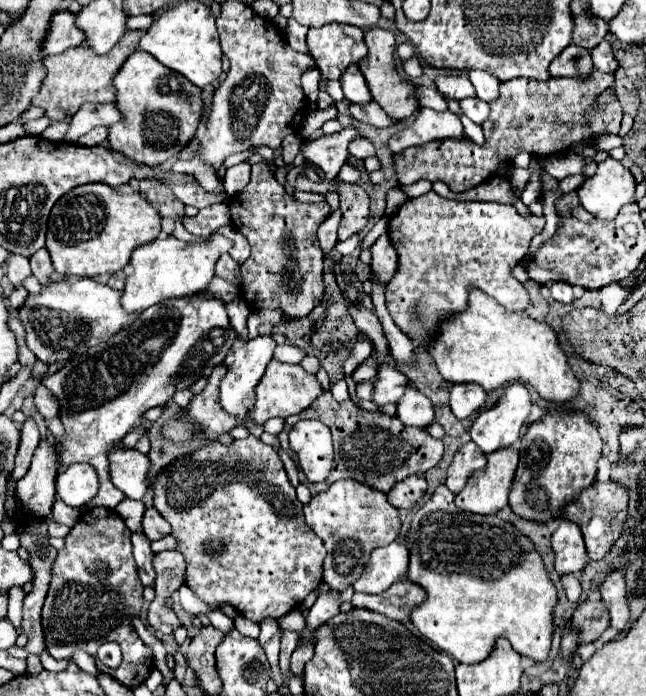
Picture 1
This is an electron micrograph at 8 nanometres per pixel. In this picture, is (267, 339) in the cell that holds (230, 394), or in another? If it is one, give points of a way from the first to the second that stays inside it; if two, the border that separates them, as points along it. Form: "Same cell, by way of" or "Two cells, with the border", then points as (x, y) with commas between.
Same cell, by way of (233, 394), (245, 374)

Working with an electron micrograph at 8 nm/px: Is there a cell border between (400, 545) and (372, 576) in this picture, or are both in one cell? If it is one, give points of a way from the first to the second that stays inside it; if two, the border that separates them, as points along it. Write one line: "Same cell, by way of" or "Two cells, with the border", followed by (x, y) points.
Same cell, by way of (393, 566)

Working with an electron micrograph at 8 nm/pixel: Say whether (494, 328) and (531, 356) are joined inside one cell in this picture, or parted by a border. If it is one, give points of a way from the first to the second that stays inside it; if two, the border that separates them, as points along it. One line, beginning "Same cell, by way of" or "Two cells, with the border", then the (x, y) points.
Same cell, by way of (513, 339)

